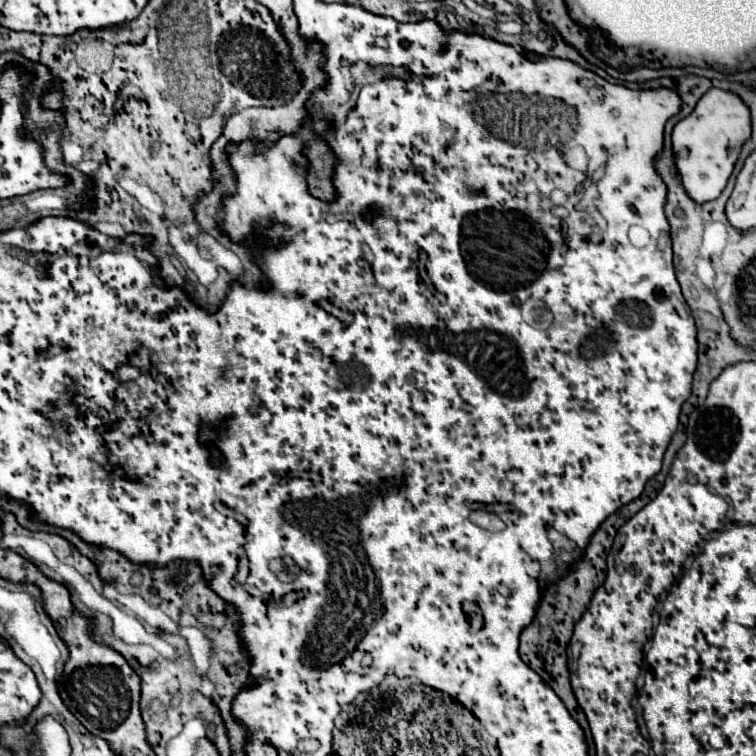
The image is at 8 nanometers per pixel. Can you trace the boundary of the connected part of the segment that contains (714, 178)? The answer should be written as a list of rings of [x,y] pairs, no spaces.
[[[711,87],[697,103],[693,113],[681,119],[673,129],[673,151],[677,169],[683,181],[685,191],[697,203],[713,201],[721,195],[727,185],[727,179],[733,173],[733,167],[739,159],[739,153],[751,137],[751,115],[745,101],[723,89]]]

